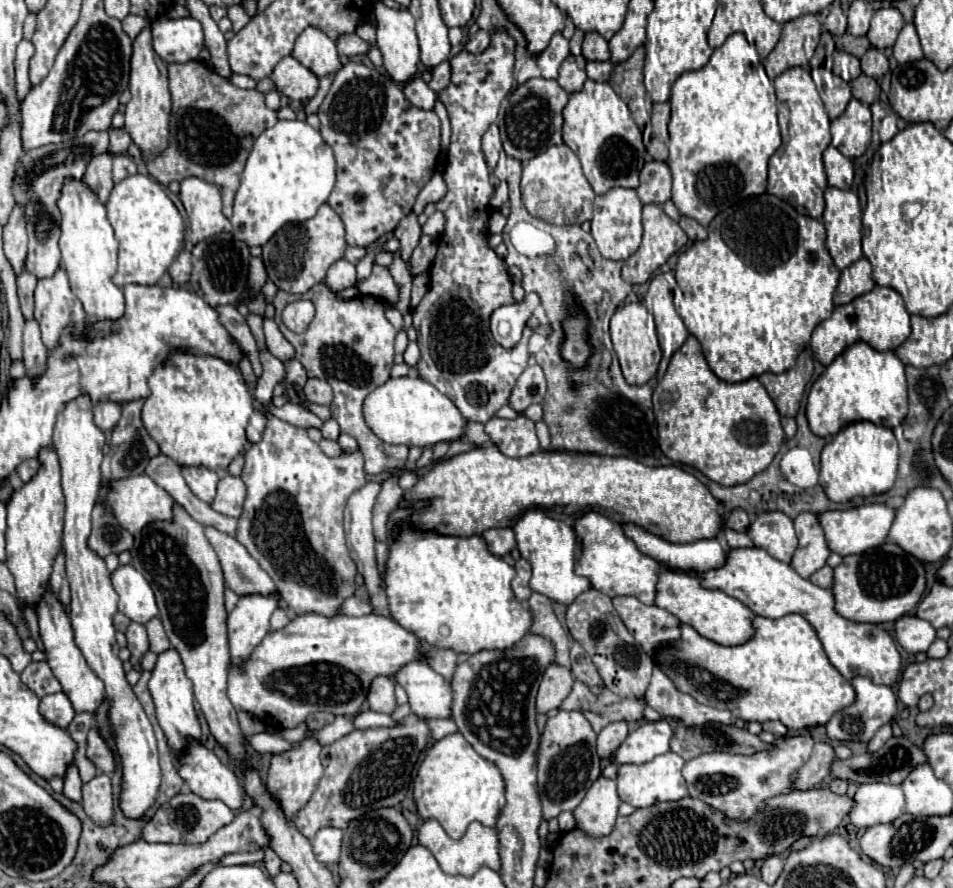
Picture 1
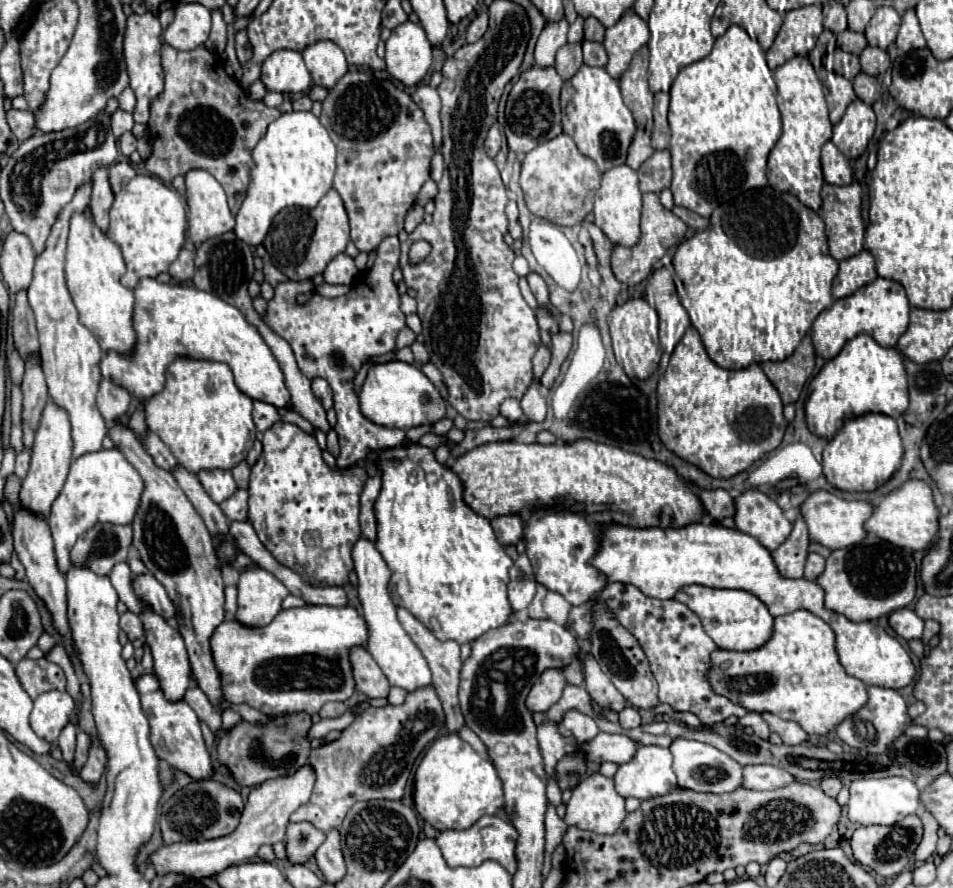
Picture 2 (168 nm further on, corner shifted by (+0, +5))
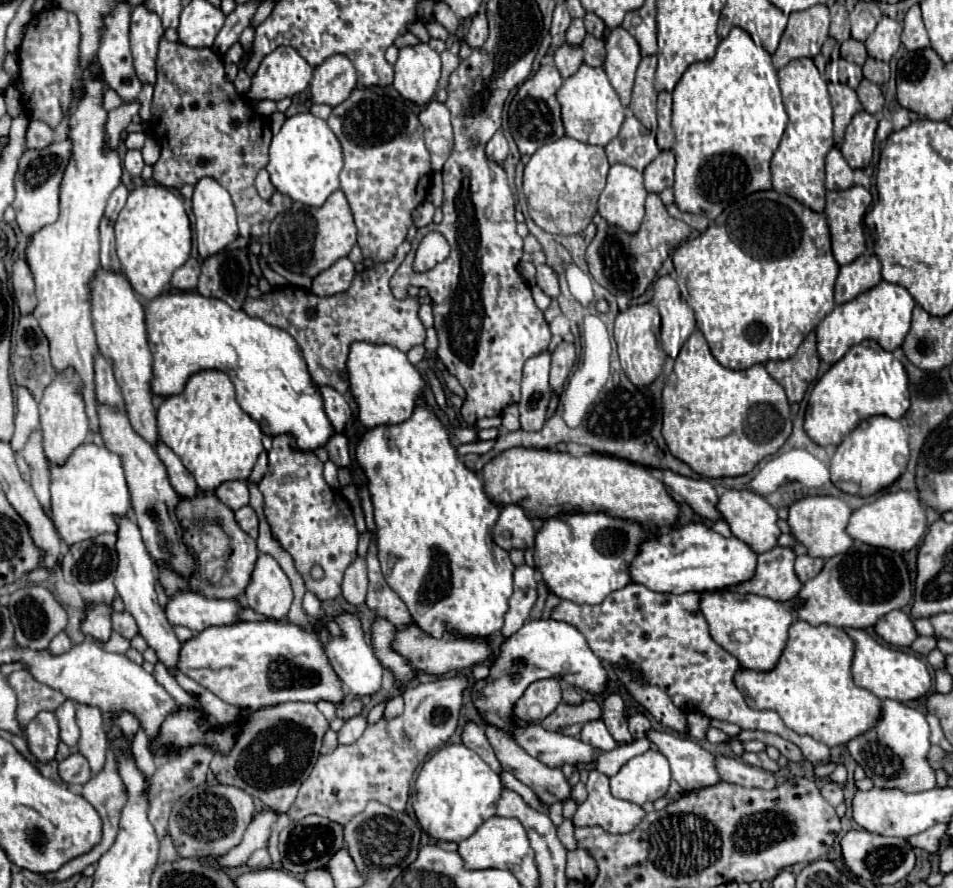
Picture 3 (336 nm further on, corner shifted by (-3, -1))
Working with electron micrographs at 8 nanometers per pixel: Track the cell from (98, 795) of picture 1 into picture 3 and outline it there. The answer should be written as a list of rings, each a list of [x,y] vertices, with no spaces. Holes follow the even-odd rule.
[[[79,705],[77,707],[77,725],[81,729],[77,749],[89,761],[91,773],[97,775],[105,767],[105,757],[107,757],[107,735],[101,723],[101,711],[97,707]]]

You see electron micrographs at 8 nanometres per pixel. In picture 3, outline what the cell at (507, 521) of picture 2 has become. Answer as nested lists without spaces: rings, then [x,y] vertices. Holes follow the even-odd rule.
[[[507,505],[501,509],[493,527],[493,539],[505,551],[529,549],[535,539],[535,529],[519,505]]]

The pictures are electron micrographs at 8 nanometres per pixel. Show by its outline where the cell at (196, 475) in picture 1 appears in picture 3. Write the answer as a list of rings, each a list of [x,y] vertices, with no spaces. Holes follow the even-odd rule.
[[[227,481],[227,483],[221,483],[217,489],[215,489],[215,495],[221,503],[225,503],[227,507],[231,507],[233,511],[239,509],[239,507],[245,507],[249,503],[249,491],[245,487],[243,481]]]

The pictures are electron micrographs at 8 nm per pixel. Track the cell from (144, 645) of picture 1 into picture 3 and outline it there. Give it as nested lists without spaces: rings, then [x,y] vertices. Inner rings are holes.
[[[127,611],[113,613],[113,631],[117,631],[119,635],[123,635],[125,639],[133,639],[139,633],[135,619]]]

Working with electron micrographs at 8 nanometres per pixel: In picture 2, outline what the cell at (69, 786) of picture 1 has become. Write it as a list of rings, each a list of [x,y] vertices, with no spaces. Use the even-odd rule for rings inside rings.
[[[70,721],[64,729],[62,729],[62,733],[60,733],[60,737],[58,737],[58,745],[60,745],[60,749],[62,749],[62,755],[64,755],[64,761],[68,763],[68,765],[72,765],[72,761],[74,761],[74,747],[76,747],[76,725]]]

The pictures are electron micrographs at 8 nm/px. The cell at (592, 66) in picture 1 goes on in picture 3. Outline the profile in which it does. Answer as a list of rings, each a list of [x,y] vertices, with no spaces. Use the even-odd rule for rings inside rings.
[[[587,35],[585,41],[581,43],[583,51],[585,51],[585,63],[591,67],[601,67],[607,53],[605,53],[605,43],[601,39],[595,39],[593,35]]]

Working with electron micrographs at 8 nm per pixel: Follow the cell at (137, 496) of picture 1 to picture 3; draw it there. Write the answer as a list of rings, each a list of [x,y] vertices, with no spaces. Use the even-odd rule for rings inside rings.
[[[95,443],[79,445],[63,467],[49,467],[51,471],[51,519],[61,539],[71,547],[99,533],[115,533],[117,519],[129,515],[131,497],[125,481],[125,469],[119,455]]]

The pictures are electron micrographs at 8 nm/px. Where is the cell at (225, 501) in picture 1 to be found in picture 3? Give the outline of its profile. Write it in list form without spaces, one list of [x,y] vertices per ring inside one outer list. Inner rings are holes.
[[[245,505],[245,507],[237,509],[237,511],[235,511],[235,521],[239,523],[239,527],[241,527],[241,529],[243,529],[247,535],[251,535],[253,539],[257,539],[259,517],[257,517],[257,513],[253,511],[253,507]]]

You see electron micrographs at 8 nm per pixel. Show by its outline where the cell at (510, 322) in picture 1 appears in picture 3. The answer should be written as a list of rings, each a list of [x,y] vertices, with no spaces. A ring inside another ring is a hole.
[[[539,265],[537,267],[537,285],[541,287],[541,291],[555,299],[559,297],[559,281],[557,281],[557,275],[547,267],[547,265]]]

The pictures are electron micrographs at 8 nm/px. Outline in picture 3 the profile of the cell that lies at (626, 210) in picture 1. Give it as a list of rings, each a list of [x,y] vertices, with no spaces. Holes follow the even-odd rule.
[[[611,165],[609,175],[607,175],[607,185],[599,197],[599,215],[609,223],[625,231],[627,235],[635,235],[639,231],[639,225],[643,221],[643,211],[645,211],[645,197],[647,191],[643,187],[643,175],[635,171],[633,167],[627,165]]]

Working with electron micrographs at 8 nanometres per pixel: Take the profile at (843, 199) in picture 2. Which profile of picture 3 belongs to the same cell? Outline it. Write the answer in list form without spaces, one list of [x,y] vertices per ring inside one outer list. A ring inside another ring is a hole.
[[[849,187],[847,191],[827,191],[827,223],[831,229],[833,257],[839,265],[847,265],[855,261],[865,251],[865,235],[863,235],[863,217],[871,205],[871,193],[863,187]]]

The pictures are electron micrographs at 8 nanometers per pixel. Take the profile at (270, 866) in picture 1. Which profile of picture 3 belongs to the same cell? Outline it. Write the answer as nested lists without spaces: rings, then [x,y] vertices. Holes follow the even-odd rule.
[[[257,849],[257,851],[249,857],[247,865],[249,865],[251,869],[265,869],[265,867],[269,867],[269,865],[271,865],[271,857],[269,857],[267,849]]]

